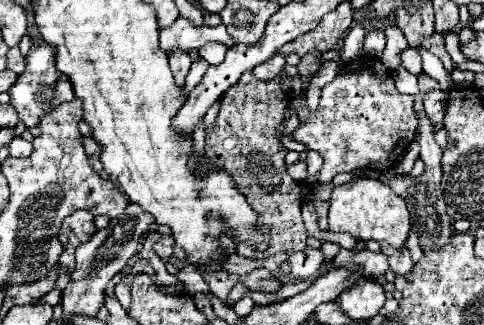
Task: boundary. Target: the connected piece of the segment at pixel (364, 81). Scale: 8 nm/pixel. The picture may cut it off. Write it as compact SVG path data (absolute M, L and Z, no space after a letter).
M366 56L342 64L340 70L342 72L324 86L316 112L310 112L308 120L292 132L296 142L302 142L308 150L316 150L324 158L316 174L318 184L328 184L336 174L360 168L390 170L408 150L418 126L414 96L396 90L392 74L380 60Z

